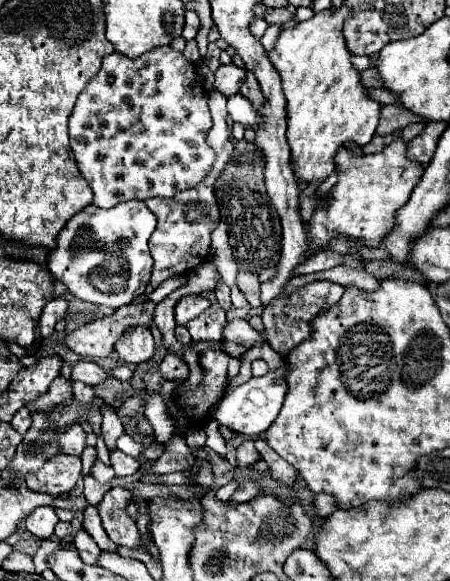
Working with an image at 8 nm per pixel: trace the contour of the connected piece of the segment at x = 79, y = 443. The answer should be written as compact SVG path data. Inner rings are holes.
M78 424L66 426L64 432L60 432L60 452L62 454L76 454L76 456L80 456L84 446L86 446L84 442L86 442L86 432Z

